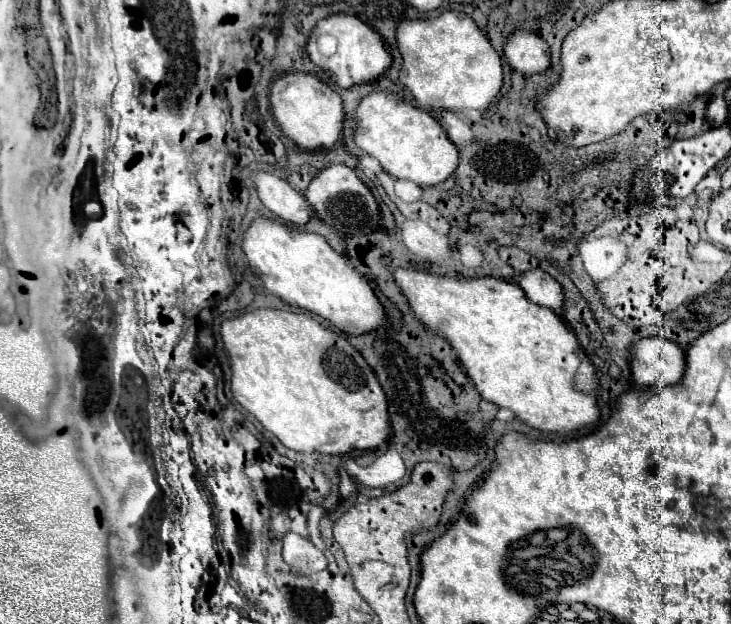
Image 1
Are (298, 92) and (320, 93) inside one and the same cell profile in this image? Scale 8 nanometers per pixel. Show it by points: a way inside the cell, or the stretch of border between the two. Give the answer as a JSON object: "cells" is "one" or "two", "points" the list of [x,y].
{"cells":"one","points":[[309,94]]}

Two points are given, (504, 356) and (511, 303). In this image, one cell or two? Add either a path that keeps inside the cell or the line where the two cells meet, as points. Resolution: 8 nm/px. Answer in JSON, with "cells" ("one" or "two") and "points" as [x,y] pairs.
{"cells":"one","points":[[506,324]]}

